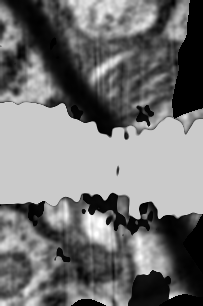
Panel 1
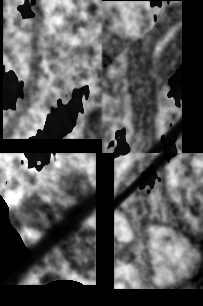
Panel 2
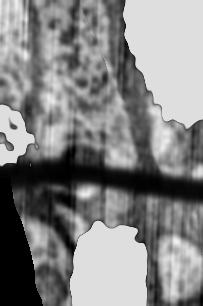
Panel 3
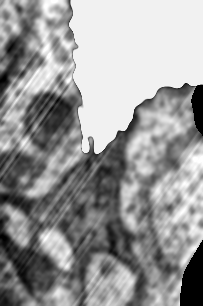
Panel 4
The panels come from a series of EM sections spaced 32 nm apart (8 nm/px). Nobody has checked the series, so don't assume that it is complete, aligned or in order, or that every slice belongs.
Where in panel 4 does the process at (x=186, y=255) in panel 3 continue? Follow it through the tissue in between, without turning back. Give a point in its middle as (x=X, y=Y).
(x=111, y=285)

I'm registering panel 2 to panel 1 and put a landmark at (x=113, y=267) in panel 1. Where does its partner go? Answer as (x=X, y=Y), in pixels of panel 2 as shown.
(x=126, y=253)

